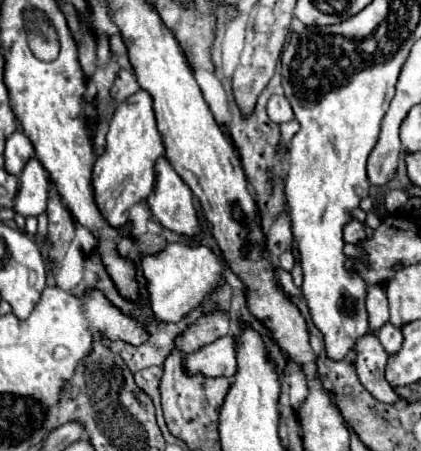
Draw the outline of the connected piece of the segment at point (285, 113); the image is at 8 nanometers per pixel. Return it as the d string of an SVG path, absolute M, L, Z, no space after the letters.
M273 95L269 99L269 105L267 105L267 115L275 123L291 121L293 119L293 111L291 111L291 105L289 105L287 97L285 95Z

